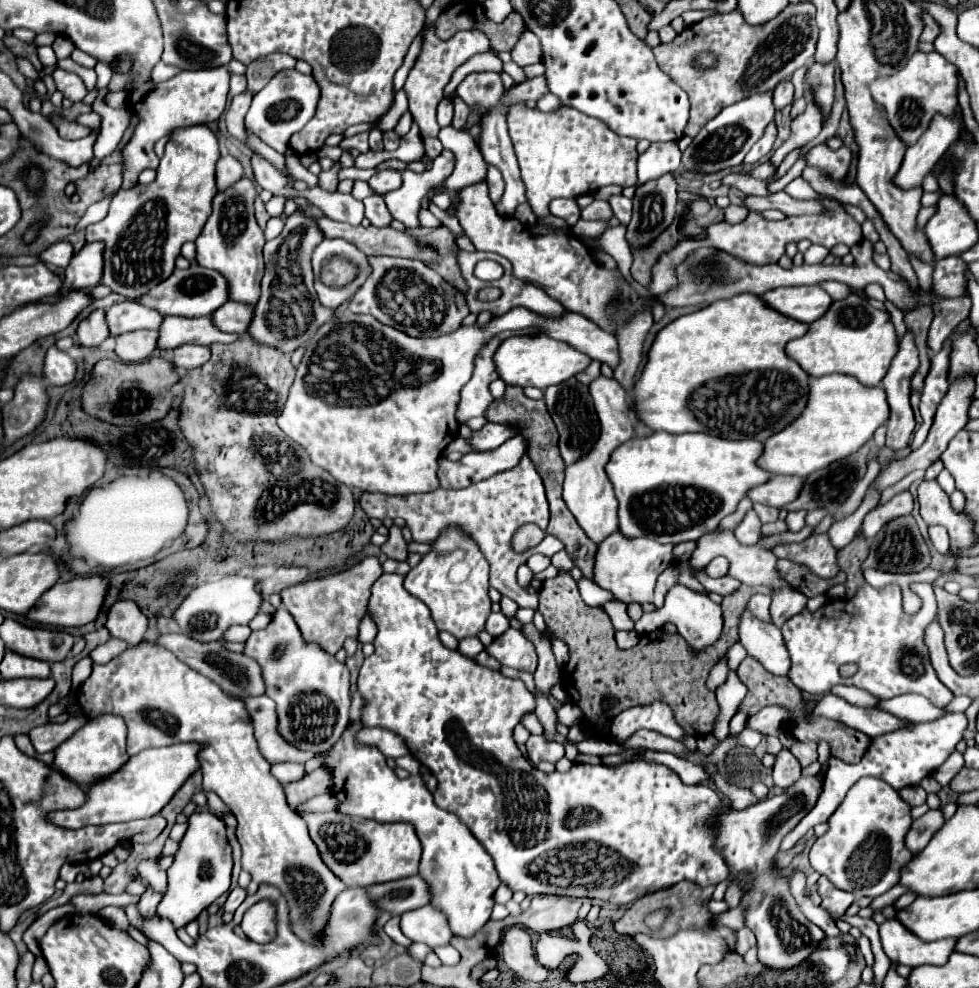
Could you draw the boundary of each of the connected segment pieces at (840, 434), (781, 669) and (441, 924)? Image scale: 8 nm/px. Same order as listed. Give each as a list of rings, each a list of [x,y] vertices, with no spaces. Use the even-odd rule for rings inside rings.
[[[827,374],[821,378],[811,378],[809,398],[803,414],[773,434],[763,442],[763,452],[757,458],[757,466],[767,470],[771,476],[797,476],[797,472],[781,470],[799,470],[799,476],[807,476],[843,456],[857,452],[865,442],[871,440],[873,432],[887,420],[887,398],[883,388],[863,386],[851,376]]]
[[[747,610],[739,626],[739,636],[739,642],[745,646],[749,656],[763,664],[763,668],[775,676],[787,676],[791,670],[791,658],[787,654],[783,634],[777,626],[755,620]]]
[[[421,906],[401,914],[401,930],[411,942],[423,942],[433,950],[447,946],[453,936],[447,928],[447,918],[431,906]]]

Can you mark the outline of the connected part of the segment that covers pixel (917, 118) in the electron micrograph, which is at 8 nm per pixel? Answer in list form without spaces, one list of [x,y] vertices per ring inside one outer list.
[[[915,52],[911,56],[911,60],[907,62],[905,68],[901,68],[897,74],[893,76],[887,76],[887,78],[879,78],[879,80],[873,80],[871,84],[871,92],[873,92],[873,98],[887,110],[887,116],[889,116],[889,122],[891,126],[895,128],[895,132],[899,134],[901,140],[907,142],[907,146],[915,144],[919,140],[919,136],[927,130],[931,118],[941,112],[941,114],[951,114],[957,106],[957,68],[945,60],[939,52]]]

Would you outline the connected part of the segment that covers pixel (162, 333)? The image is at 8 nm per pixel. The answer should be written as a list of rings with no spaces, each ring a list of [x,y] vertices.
[[[167,316],[163,318],[159,326],[159,336],[157,336],[157,348],[159,350],[173,350],[181,344],[203,344],[209,346],[213,342],[235,342],[239,336],[237,334],[225,334],[219,332],[211,320],[205,318],[179,318],[179,316]]]

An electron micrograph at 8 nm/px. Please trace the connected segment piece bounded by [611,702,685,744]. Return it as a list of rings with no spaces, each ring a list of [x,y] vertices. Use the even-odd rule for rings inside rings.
[[[655,702],[651,706],[635,706],[617,714],[611,722],[611,738],[621,744],[639,728],[655,730],[669,738],[685,736],[685,732],[675,722],[671,708],[663,702]]]

